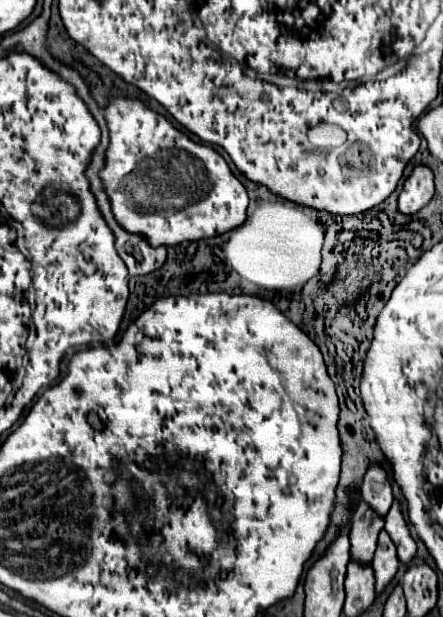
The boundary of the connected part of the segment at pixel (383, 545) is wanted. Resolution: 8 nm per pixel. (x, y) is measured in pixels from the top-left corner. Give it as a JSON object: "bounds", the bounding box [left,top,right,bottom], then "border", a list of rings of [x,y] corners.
{"bounds":[372,531,398,595],"border":[[[380,531],[378,535],[378,549],[374,553],[372,559],[372,569],[374,569],[374,577],[376,577],[376,595],[380,595],[386,585],[394,579],[396,571],[398,571],[398,557],[396,557],[396,547],[392,543],[392,539],[388,537],[386,531]]]}

